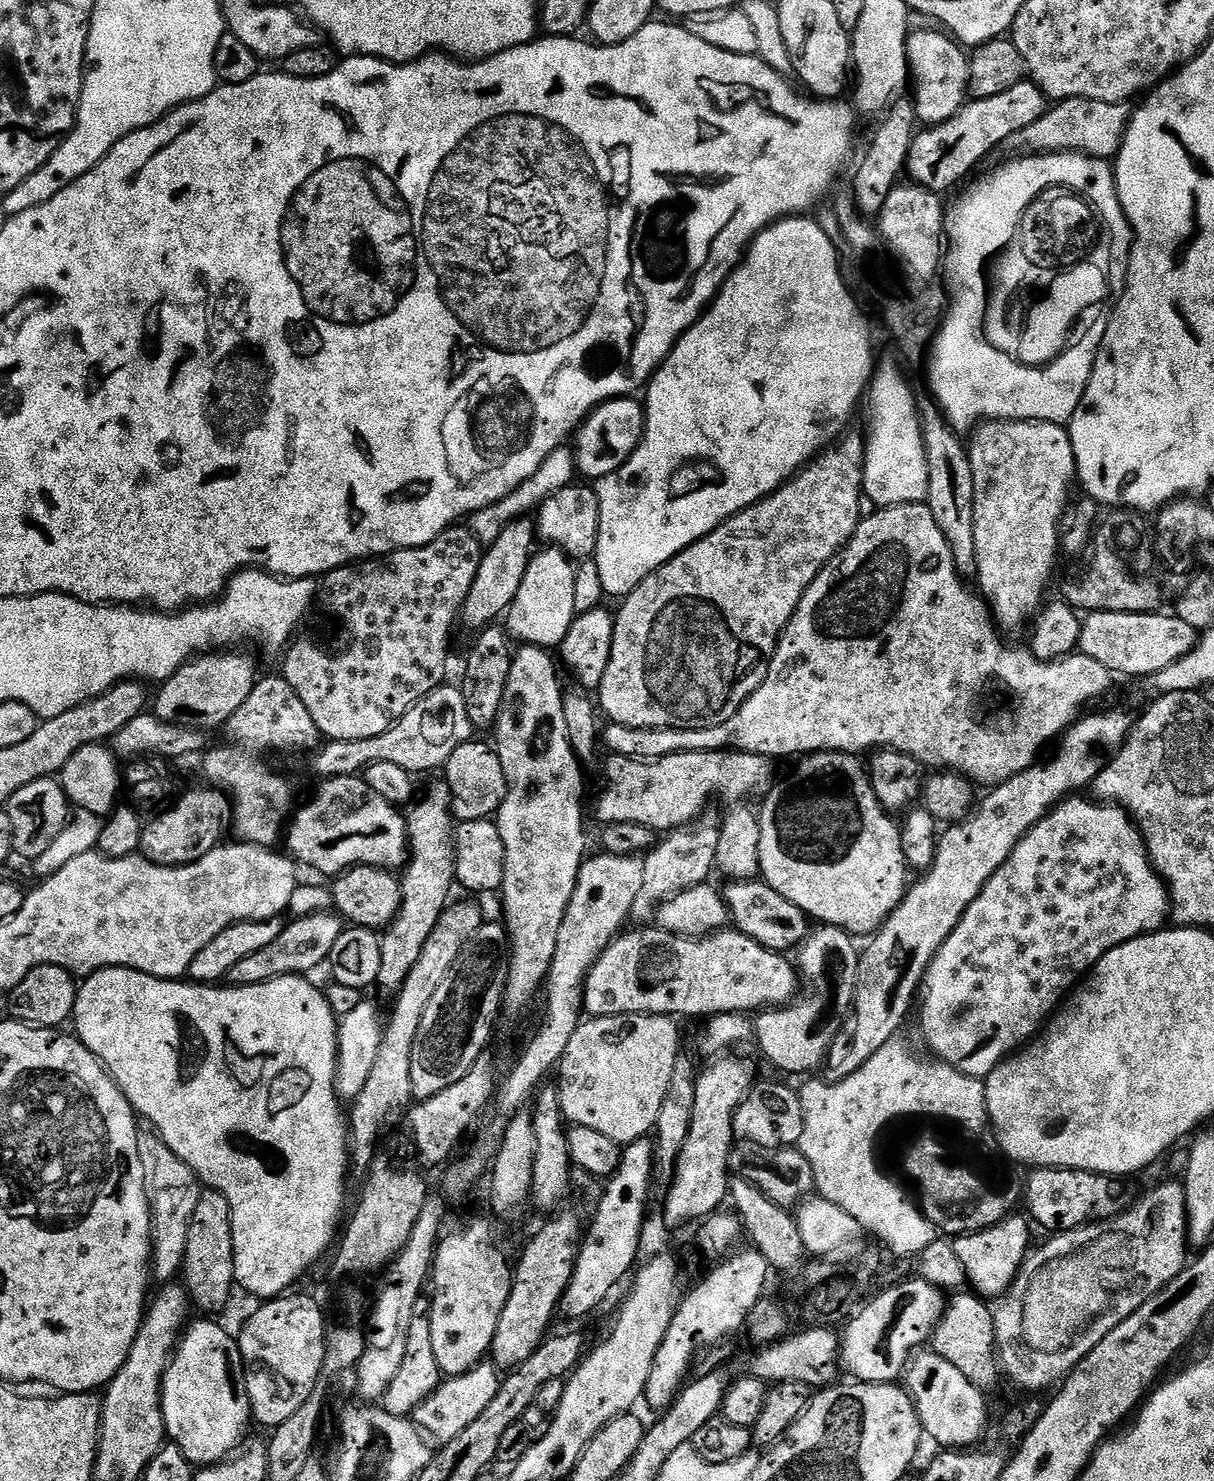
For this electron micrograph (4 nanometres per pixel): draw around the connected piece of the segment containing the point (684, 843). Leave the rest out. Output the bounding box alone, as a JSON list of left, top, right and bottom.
[632,819,720,921]

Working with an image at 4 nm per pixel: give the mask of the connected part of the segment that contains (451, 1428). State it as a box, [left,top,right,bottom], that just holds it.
[412,1362,499,1444]

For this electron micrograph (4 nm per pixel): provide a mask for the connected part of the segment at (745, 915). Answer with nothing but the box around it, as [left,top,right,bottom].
[722,878,810,954]

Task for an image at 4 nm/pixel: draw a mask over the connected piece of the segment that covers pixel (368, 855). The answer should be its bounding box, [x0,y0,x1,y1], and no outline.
[286,776,408,878]

